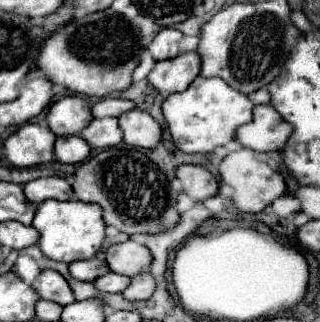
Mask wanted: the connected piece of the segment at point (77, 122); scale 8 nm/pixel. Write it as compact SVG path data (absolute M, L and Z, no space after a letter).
M80 95L62 97L52 103L46 123L54 135L80 135L80 131L90 125L94 117L90 115L90 103Z

